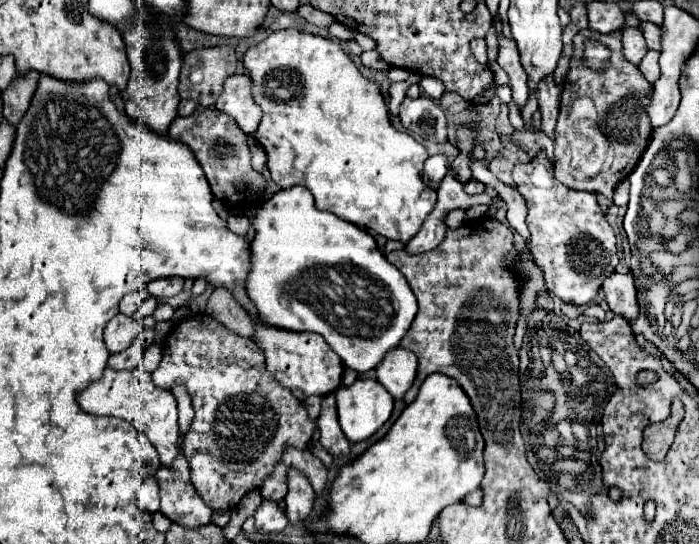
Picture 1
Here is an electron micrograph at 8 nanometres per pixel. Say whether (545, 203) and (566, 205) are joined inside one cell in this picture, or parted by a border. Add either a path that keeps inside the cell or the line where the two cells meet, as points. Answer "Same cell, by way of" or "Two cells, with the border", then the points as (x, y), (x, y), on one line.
Same cell, by way of (554, 206)

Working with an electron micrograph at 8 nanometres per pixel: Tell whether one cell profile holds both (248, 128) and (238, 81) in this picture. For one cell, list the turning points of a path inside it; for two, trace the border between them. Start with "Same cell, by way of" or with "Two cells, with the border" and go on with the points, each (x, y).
Same cell, by way of (241, 101)

